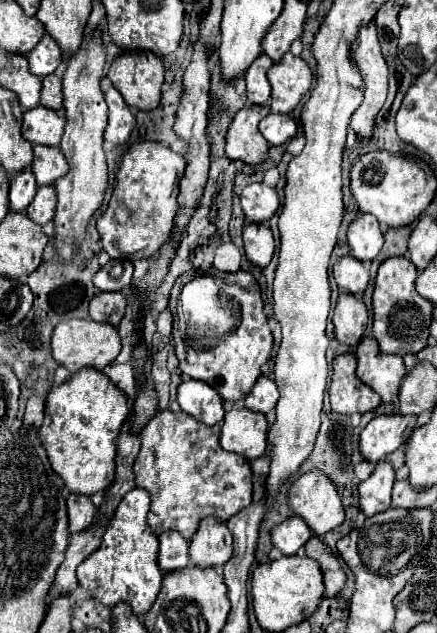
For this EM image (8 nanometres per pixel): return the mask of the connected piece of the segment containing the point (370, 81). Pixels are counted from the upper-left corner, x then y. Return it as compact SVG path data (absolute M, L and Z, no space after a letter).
M374 20L368 22L366 26L362 26L362 28L358 30L358 36L356 36L356 40L354 40L350 52L352 52L352 60L356 62L356 66L358 66L358 70L360 70L360 76L362 76L362 80L364 80L364 86L366 86L366 90L364 90L364 100L362 100L362 104L358 106L358 110L352 114L352 122L350 122L350 124L352 124L352 128L354 128L354 132L356 132L358 136L370 138L370 136L372 136L374 118L376 118L376 114L380 112L382 104L386 102L386 92L388 92L388 66L386 66L386 62L384 62L384 58L382 58L382 52L380 52L380 42L378 42L378 34L376 34L376 24L374 24Z

